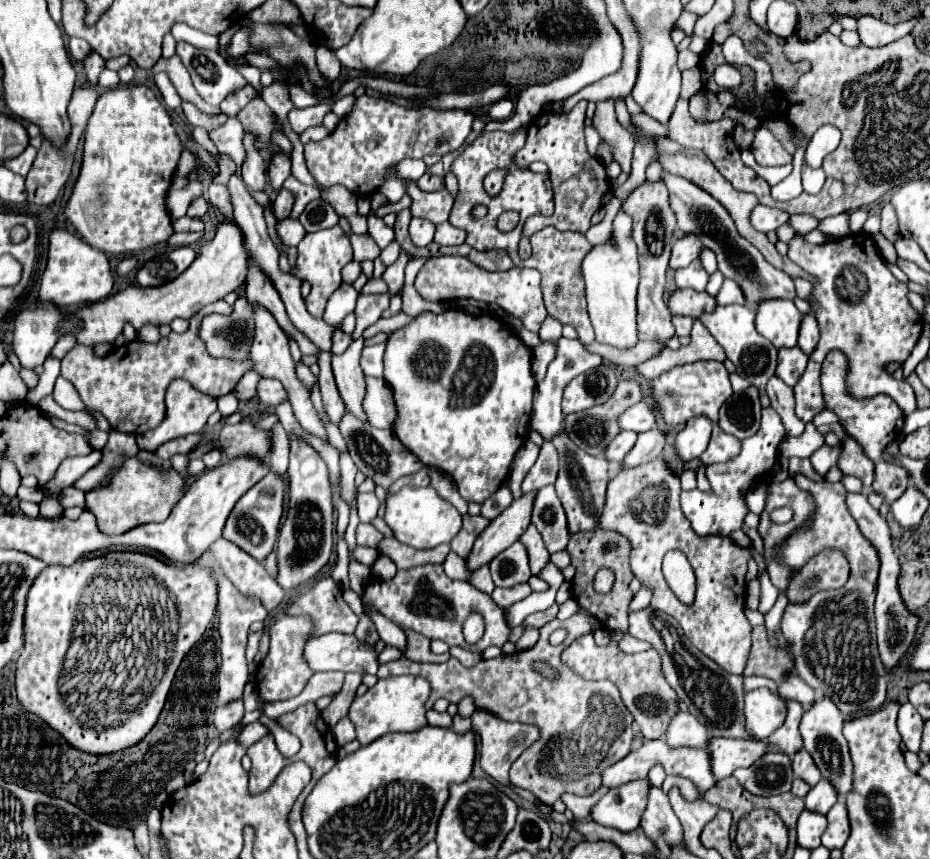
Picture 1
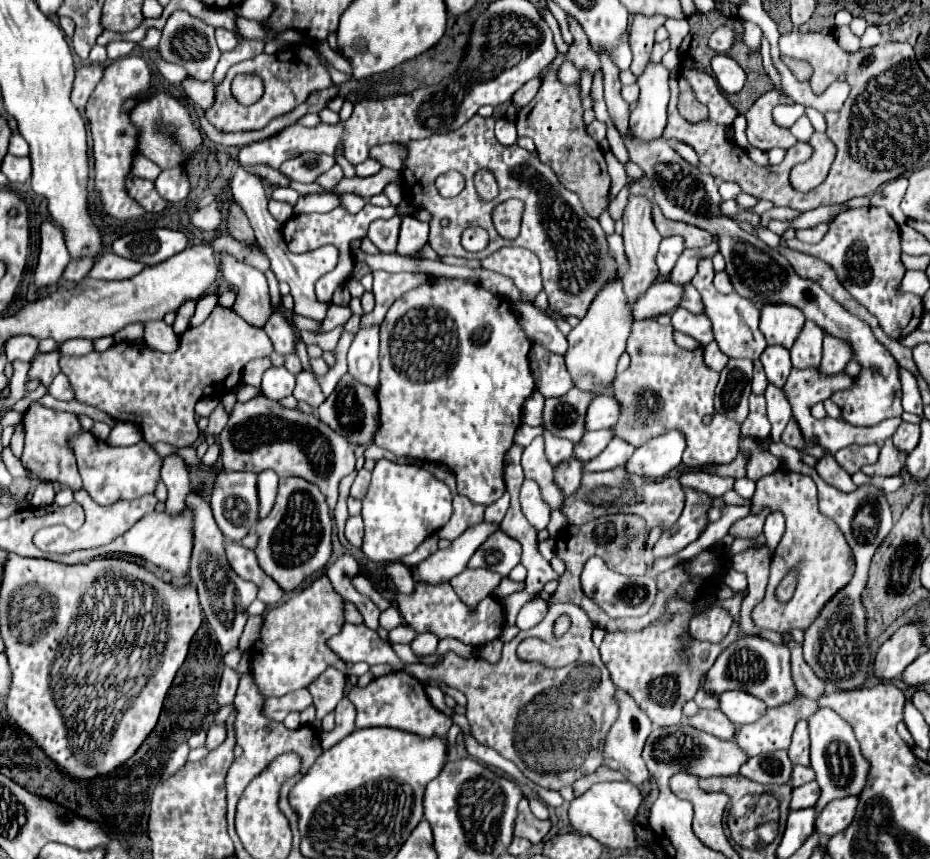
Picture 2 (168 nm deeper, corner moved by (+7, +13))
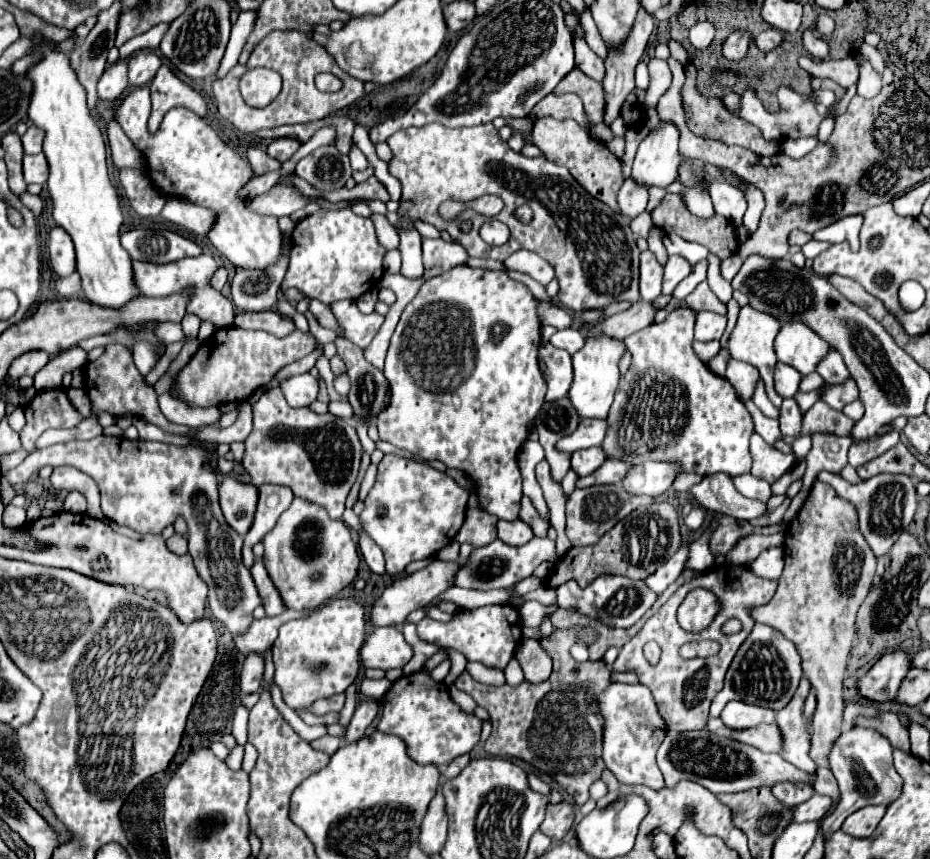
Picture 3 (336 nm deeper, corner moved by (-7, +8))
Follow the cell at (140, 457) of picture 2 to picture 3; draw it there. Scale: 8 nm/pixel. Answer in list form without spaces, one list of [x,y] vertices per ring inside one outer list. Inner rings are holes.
[[[99,435],[89,441],[69,441],[69,443],[59,443],[51,445],[39,451],[33,451],[19,467],[3,473],[13,485],[23,485],[29,479],[37,475],[37,471],[45,465],[51,467],[61,467],[61,465],[71,465],[93,477],[101,489],[101,509],[105,517],[119,525],[127,525],[135,529],[141,535],[147,533],[161,533],[165,527],[173,525],[177,517],[183,517],[187,527],[189,527],[189,555],[195,561],[197,573],[203,577],[203,581],[209,585],[209,609],[211,613],[231,631],[231,633],[243,633],[253,621],[253,609],[261,605],[259,593],[255,589],[251,573],[245,569],[241,561],[241,547],[243,547],[243,537],[235,533],[219,507],[219,495],[217,495],[217,477],[213,471],[205,469],[205,449],[197,445],[187,445],[187,447],[175,447],[175,445],[165,445],[159,441],[129,441],[125,437],[107,437]]]

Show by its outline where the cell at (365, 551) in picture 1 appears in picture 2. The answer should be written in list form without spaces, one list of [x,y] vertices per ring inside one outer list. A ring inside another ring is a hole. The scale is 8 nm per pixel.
[[[377,460],[363,508],[367,508],[367,532],[361,550],[367,560],[383,564],[413,552],[451,518],[451,492],[445,482],[437,480],[423,466]]]

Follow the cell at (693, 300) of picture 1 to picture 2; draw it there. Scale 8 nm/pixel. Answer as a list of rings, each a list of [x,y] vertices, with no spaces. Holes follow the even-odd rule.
[[[669,278],[655,282],[637,302],[633,308],[635,320],[655,318],[661,314],[671,314],[683,298],[685,284],[673,284]]]

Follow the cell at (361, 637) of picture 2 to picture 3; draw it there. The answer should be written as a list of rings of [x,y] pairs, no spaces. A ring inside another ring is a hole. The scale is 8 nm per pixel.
[[[395,627],[375,629],[361,647],[363,665],[373,669],[387,671],[395,667],[405,667],[411,657],[413,657],[411,645],[403,639],[403,633]]]

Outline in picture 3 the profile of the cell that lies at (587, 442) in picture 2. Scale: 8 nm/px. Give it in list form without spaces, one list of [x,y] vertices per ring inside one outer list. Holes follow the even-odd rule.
[[[591,447],[591,449],[581,449],[571,455],[571,471],[577,473],[577,477],[591,475],[595,469],[599,469],[605,461],[605,455],[601,447]]]

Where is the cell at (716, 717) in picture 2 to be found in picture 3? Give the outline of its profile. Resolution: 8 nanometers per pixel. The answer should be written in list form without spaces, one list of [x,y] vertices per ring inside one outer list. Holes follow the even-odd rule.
[[[761,723],[761,725],[745,729],[745,731],[735,731],[733,739],[741,741],[745,745],[757,747],[765,753],[781,753],[781,745],[783,745],[783,735],[779,733],[777,723],[771,723],[771,725]]]

